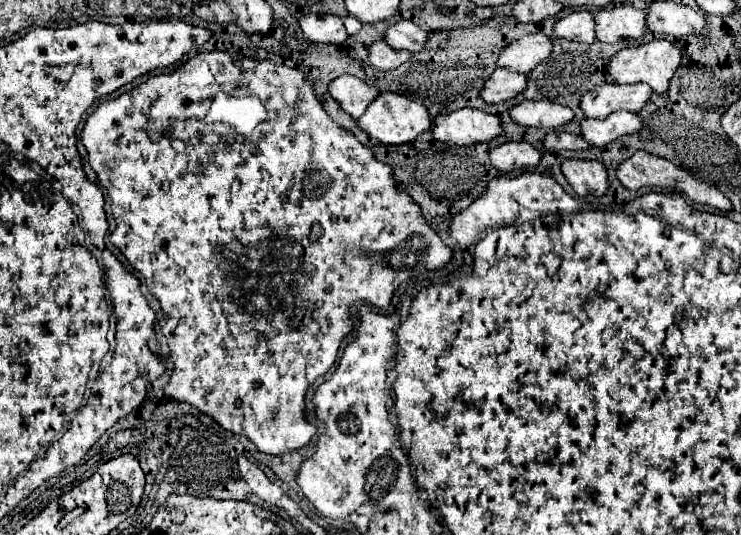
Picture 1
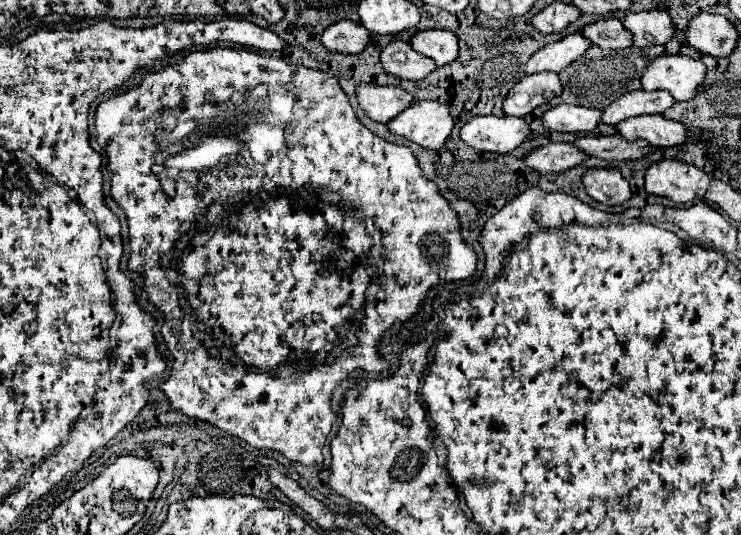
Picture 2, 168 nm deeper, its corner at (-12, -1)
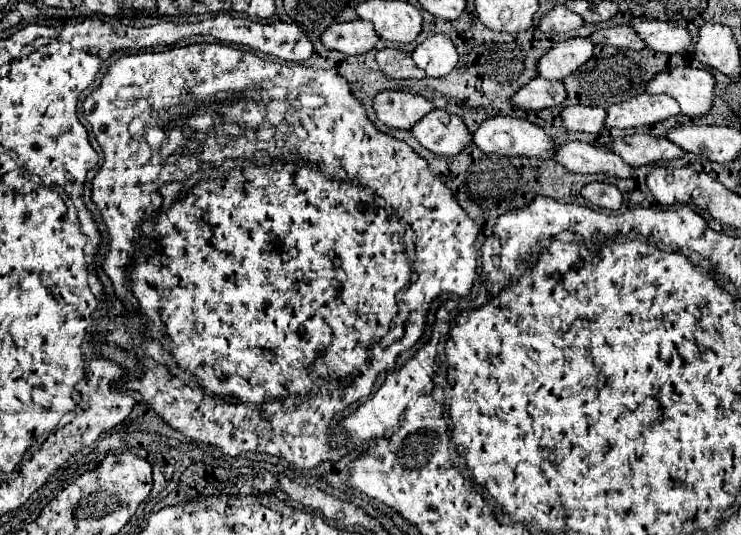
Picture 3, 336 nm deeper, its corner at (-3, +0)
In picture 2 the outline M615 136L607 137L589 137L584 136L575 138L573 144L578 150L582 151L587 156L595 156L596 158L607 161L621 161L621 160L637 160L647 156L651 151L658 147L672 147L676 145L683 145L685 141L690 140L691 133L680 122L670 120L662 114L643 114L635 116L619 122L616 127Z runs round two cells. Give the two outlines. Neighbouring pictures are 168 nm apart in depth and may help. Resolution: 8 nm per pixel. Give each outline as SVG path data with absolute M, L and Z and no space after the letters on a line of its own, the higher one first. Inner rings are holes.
M662 114L631 117L619 122L615 128L617 134L629 142L645 141L655 148L683 145L691 136L687 127Z
M618 134L607 137L575 138L573 144L588 157L595 156L603 159L604 162L637 160L655 150L655 147L650 146L649 142L638 140L629 142L628 139L624 139Z

